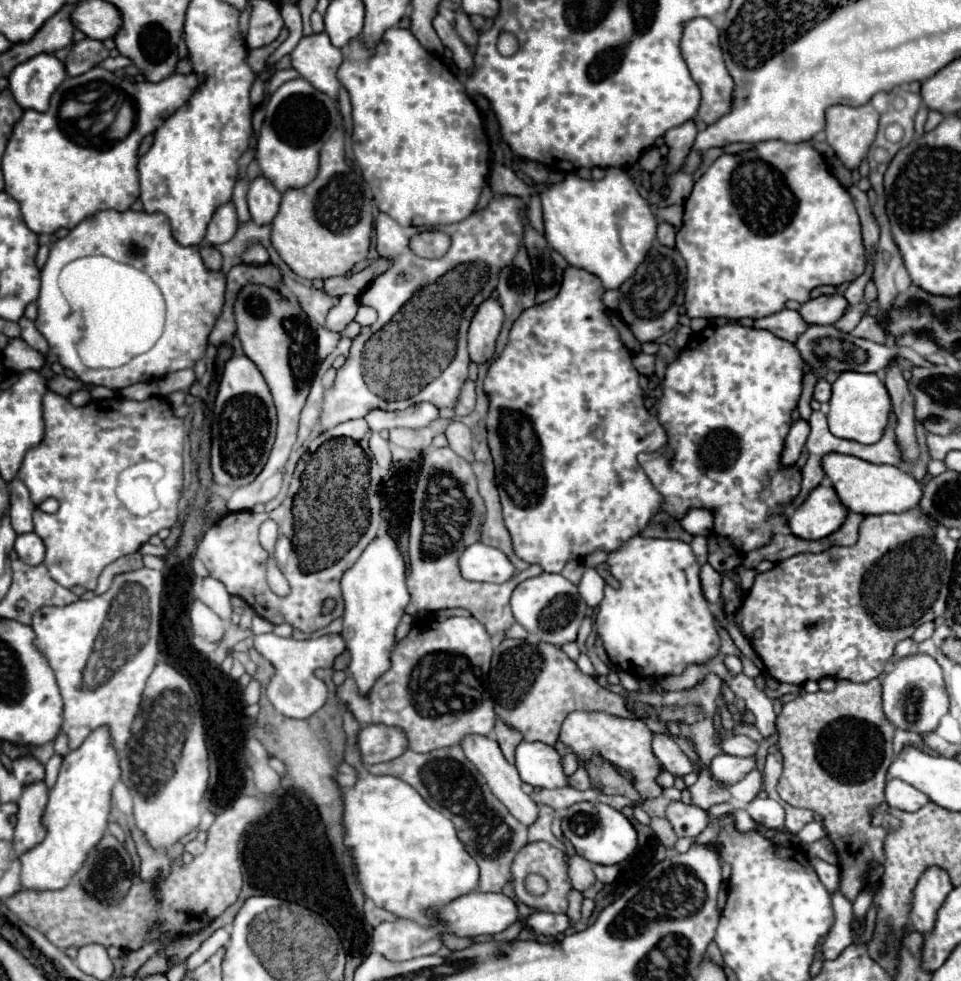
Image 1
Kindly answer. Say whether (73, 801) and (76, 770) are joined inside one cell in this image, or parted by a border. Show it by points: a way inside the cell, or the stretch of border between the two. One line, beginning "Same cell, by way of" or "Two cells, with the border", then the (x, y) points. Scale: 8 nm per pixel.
Same cell, by way of (75, 786)

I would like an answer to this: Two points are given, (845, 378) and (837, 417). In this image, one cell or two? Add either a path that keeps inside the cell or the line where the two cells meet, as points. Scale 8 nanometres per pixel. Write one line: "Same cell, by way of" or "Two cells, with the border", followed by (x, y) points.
Same cell, by way of (853, 390), (842, 409)

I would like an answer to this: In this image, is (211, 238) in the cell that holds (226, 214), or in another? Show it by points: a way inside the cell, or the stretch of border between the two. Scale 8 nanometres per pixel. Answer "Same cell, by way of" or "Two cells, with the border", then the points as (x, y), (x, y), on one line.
Same cell, by way of (219, 239)

